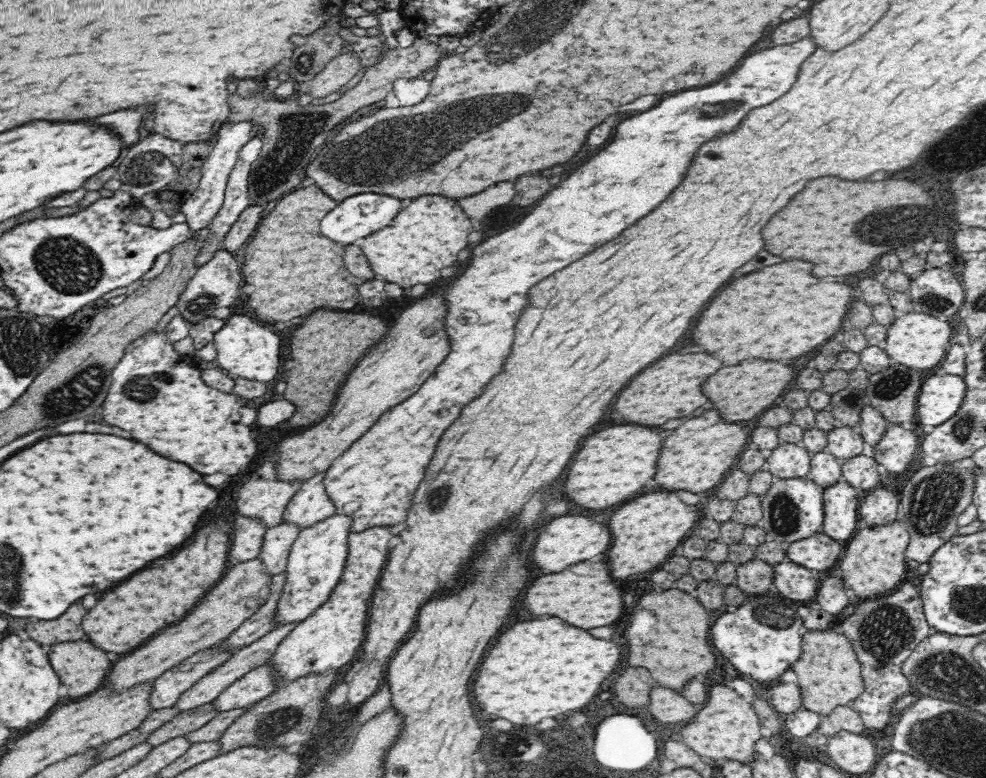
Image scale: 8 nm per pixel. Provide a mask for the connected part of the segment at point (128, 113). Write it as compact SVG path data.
M124 110L124 112L112 112L106 116L100 116L94 120L94 124L102 128L112 128L122 141L122 150L135 145L140 139L140 114L136 110Z

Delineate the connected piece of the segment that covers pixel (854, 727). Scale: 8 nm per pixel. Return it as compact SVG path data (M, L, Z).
M840 705L832 708L830 714L821 716L817 730L828 736L840 732L840 730L862 734L865 724L861 716L849 705Z

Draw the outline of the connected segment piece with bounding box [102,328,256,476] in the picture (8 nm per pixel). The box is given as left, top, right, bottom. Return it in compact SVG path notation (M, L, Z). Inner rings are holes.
M150 328L145 336L128 344L112 371L112 384L102 404L102 416L108 424L130 432L134 440L146 444L150 450L184 462L200 474L222 472L234 476L246 468L256 454L250 426L240 424L238 408L244 404L246 400L236 398L233 393L224 394L208 386L192 359L180 356L174 349L166 332Z

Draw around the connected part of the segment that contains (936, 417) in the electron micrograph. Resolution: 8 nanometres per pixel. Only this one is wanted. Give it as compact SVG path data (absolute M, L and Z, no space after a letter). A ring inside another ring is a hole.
M933 374L920 386L916 425L938 426L955 416L963 404L966 383L957 375Z

